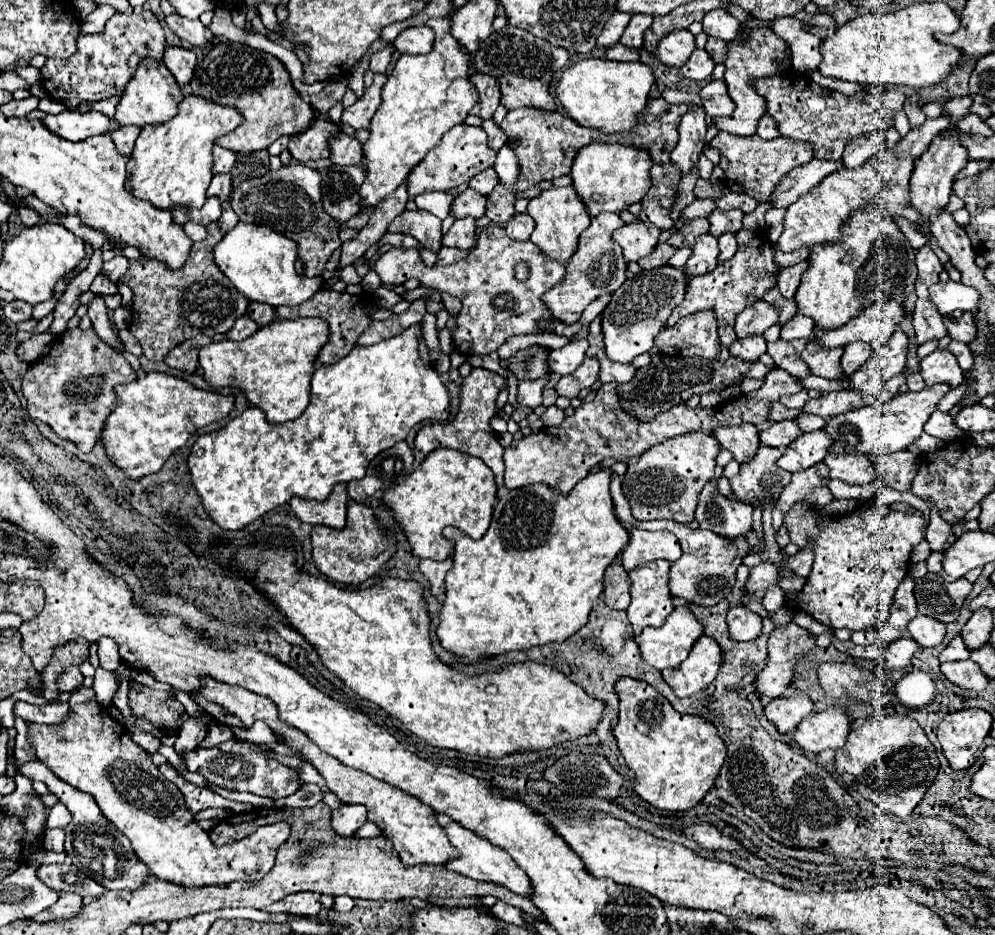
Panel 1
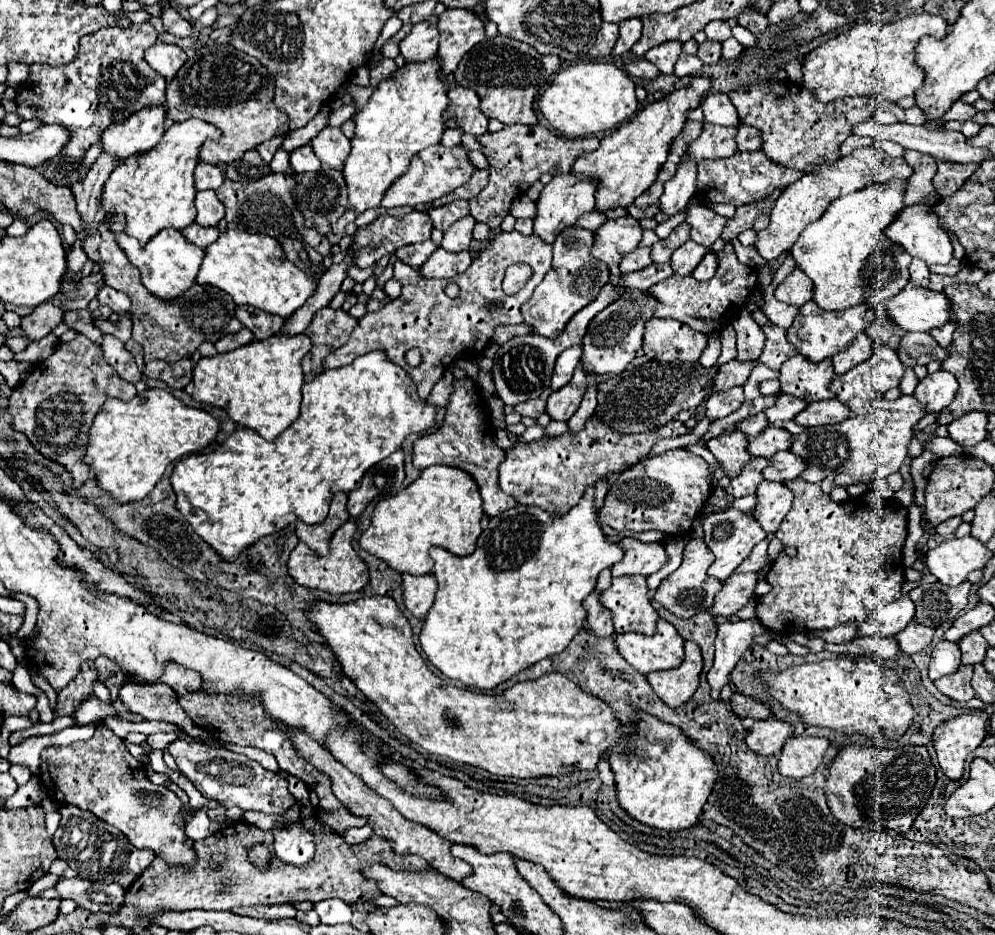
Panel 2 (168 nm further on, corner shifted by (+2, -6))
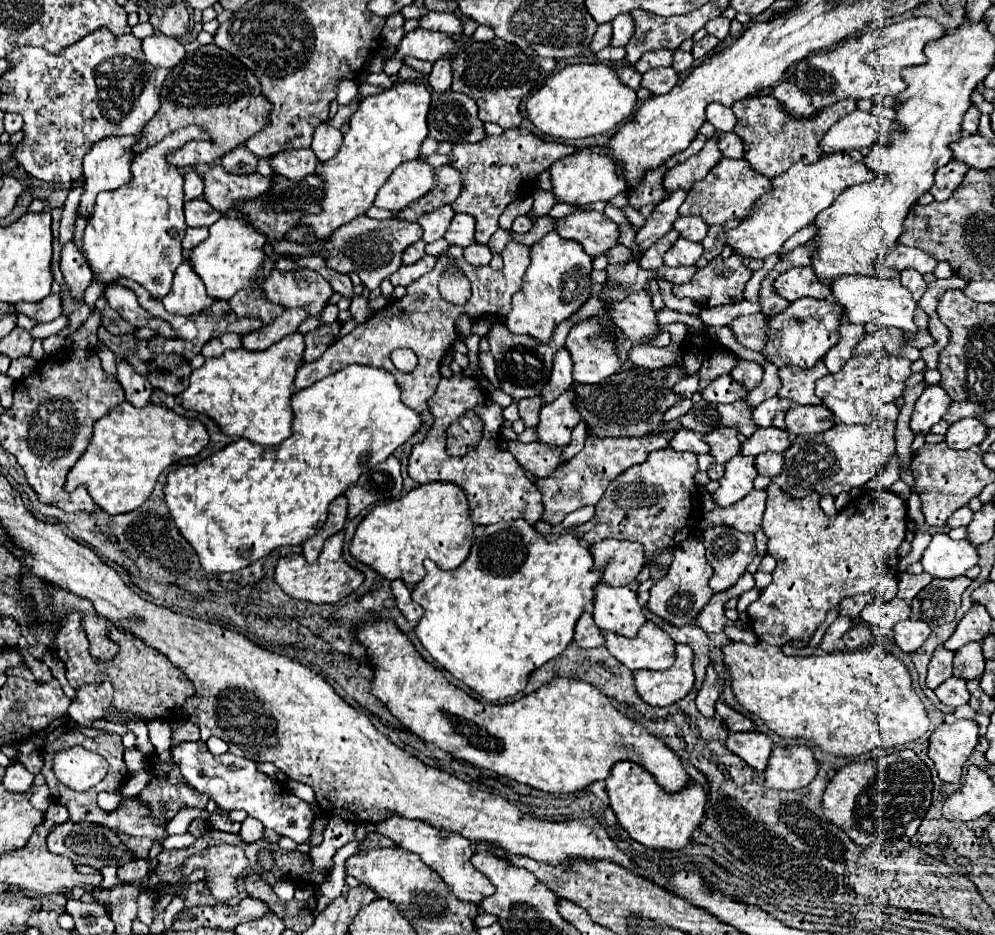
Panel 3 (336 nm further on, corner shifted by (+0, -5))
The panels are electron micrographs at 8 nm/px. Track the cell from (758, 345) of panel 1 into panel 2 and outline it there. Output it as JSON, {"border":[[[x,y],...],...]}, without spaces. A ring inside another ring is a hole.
{"border":[[[732,359],[724,365],[720,365],[718,375],[716,375],[714,393],[736,387],[736,385],[744,385],[756,365],[758,365],[758,361],[738,361],[738,359]]]}

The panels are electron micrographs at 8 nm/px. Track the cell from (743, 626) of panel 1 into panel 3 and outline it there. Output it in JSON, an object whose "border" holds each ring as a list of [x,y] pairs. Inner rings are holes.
{"border":[[[708,666],[706,680],[696,696],[696,708],[702,716],[706,716],[706,718],[714,716],[714,704],[716,704],[720,692],[722,692],[722,680],[716,676],[714,666]]]}

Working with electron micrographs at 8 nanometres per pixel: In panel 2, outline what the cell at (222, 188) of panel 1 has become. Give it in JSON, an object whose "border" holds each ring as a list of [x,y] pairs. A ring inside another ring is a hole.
{"border":[[[198,191],[196,195],[196,223],[198,225],[212,225],[216,227],[220,219],[224,219],[224,203],[218,201],[216,191]]]}

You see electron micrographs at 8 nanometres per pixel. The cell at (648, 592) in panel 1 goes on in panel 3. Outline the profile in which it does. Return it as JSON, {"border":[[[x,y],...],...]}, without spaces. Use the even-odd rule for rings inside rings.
{"border":[[[638,582],[630,586],[604,586],[594,588],[594,612],[592,618],[600,630],[610,630],[614,634],[634,638],[636,630],[644,624],[644,614],[638,604]]]}

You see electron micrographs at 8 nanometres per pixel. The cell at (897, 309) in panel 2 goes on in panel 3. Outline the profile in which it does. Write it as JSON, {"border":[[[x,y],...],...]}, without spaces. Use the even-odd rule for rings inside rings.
{"border":[[[838,276],[830,284],[832,298],[838,306],[842,306],[842,316],[848,322],[854,324],[876,324],[876,326],[894,326],[904,332],[918,332],[914,326],[914,310],[918,308],[916,302],[912,302],[912,296],[904,286],[900,286],[898,278],[878,278],[878,276]]]}

